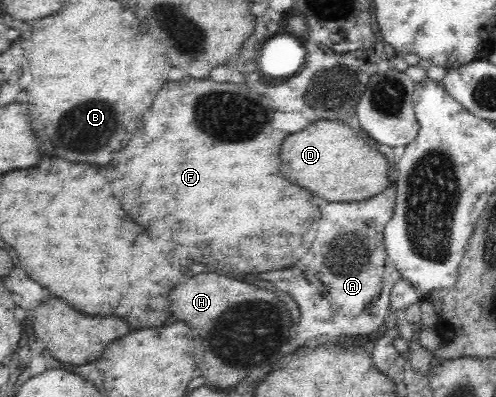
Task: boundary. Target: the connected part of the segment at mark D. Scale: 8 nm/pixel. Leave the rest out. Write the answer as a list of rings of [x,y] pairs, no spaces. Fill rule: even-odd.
[[[317,121],[303,131],[289,135],[281,145],[281,173],[309,189],[311,193],[325,197],[329,203],[369,199],[389,187],[387,158],[373,149],[367,139],[353,133],[351,127],[337,121]]]

